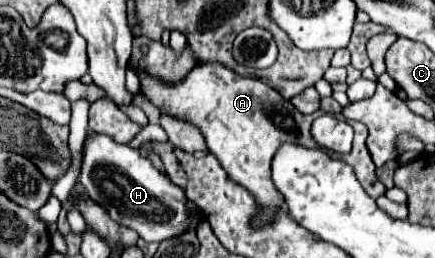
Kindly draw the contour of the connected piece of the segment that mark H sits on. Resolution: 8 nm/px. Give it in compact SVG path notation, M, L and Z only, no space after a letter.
M89 133L85 139L79 183L93 201L109 211L111 219L131 227L145 241L169 239L183 233L189 225L185 211L185 191L159 173L139 149L119 145L107 135Z

